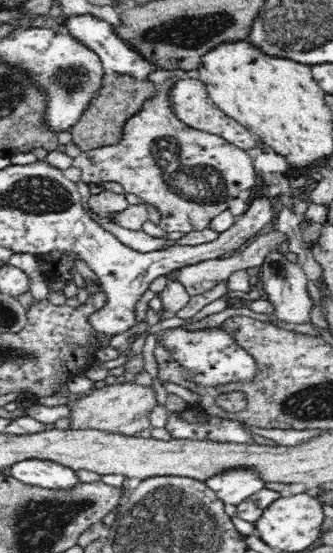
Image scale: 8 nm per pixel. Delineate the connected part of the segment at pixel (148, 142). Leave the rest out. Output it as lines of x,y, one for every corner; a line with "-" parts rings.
175,78
164,81
164,86
142,103
142,108
123,124
122,138
116,144
82,151
73,158
73,166
82,171
80,182
87,185
116,182
124,187
125,193
134,194
145,204
158,209
161,215
159,226
166,233
190,233
209,228
218,214
229,210
230,200
255,186
257,171
245,150
214,133
189,127
176,117
170,107
170,90
174,82

